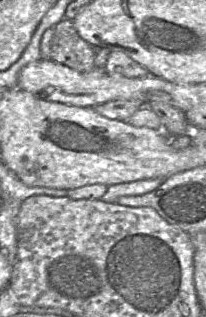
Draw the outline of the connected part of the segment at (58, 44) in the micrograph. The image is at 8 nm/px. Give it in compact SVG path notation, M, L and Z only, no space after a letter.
M65 17L53 28L55 34L52 39L50 60L84 73L96 68L94 47L79 36L72 20Z

